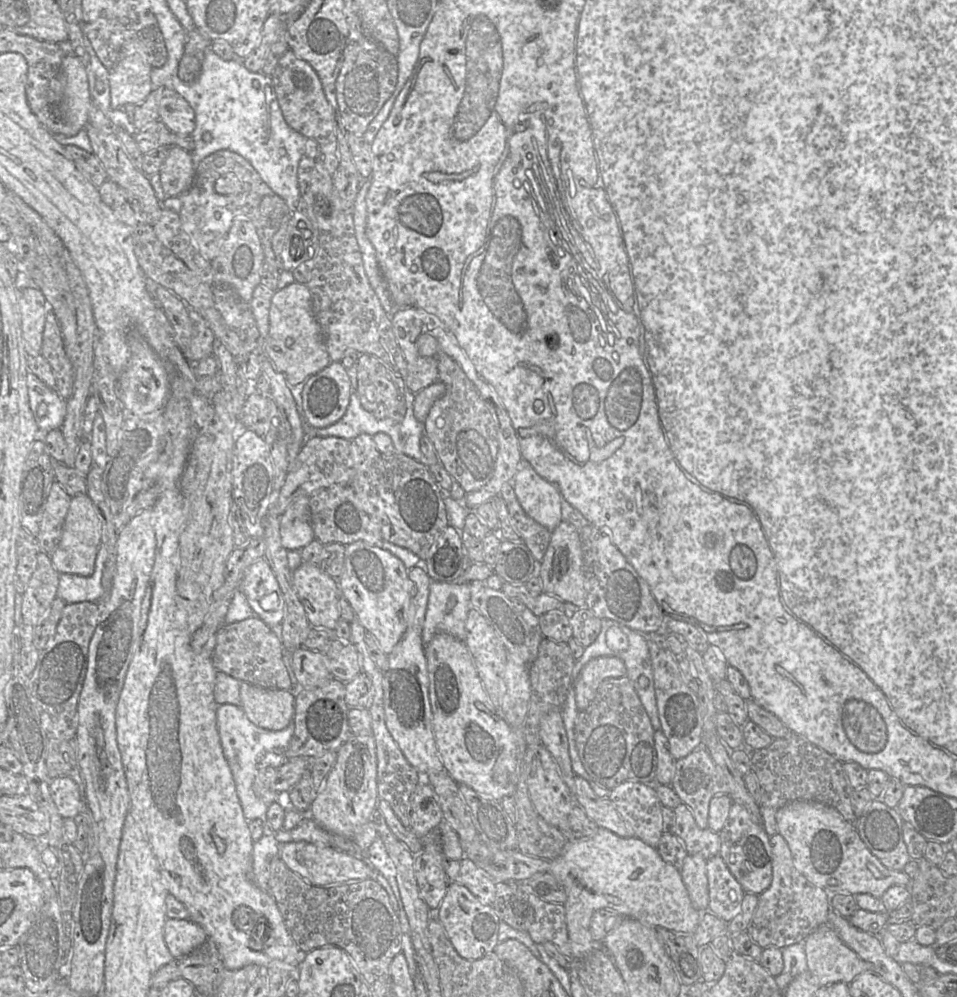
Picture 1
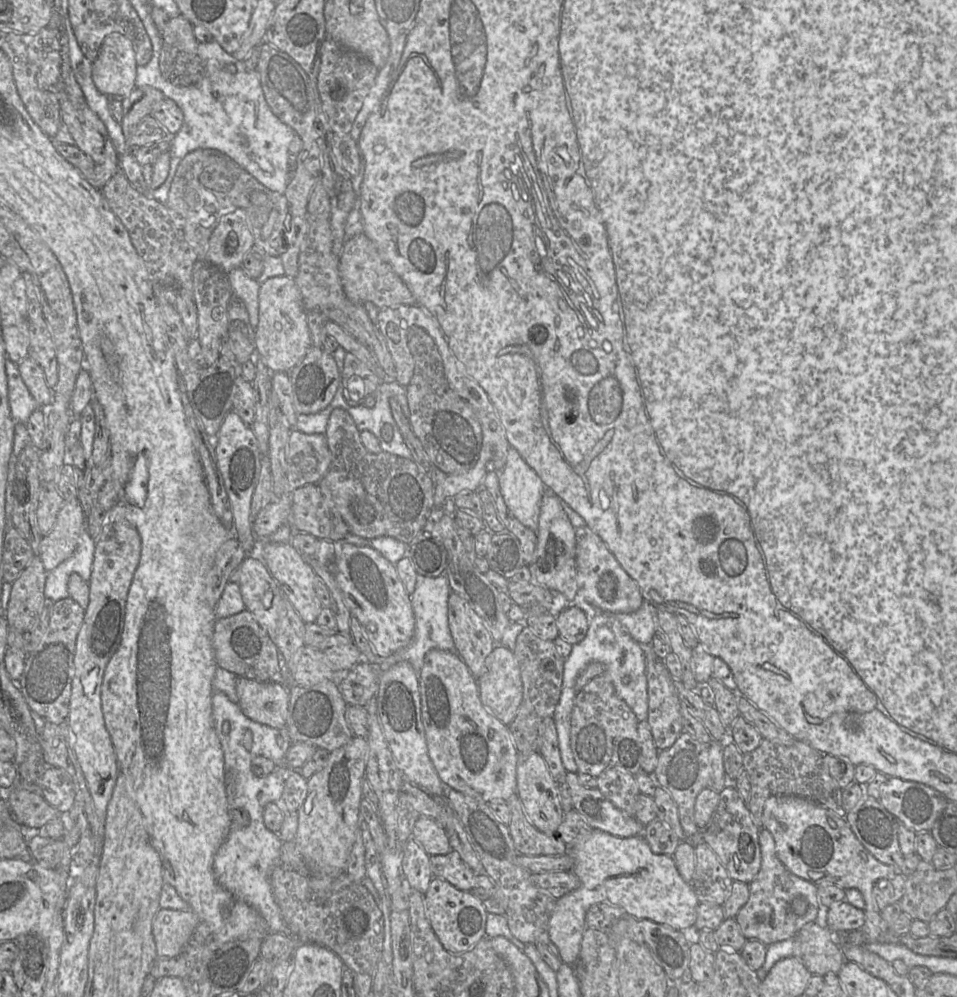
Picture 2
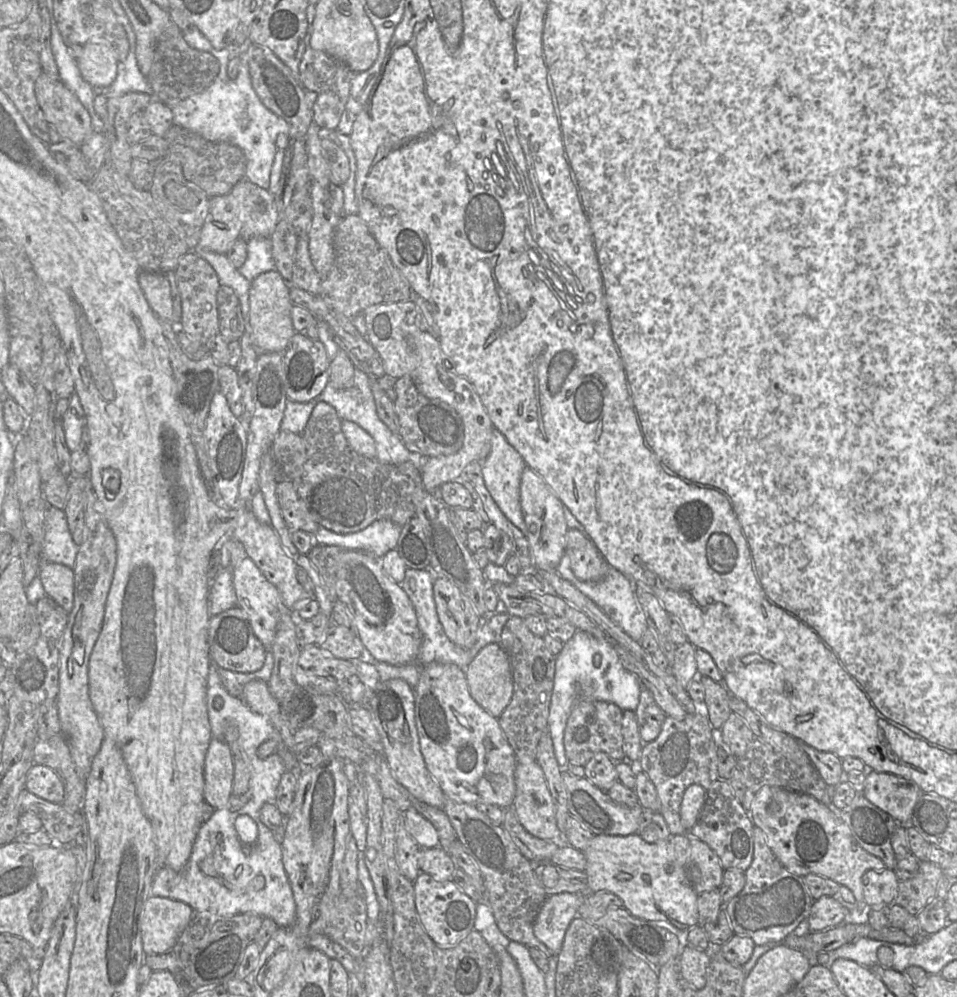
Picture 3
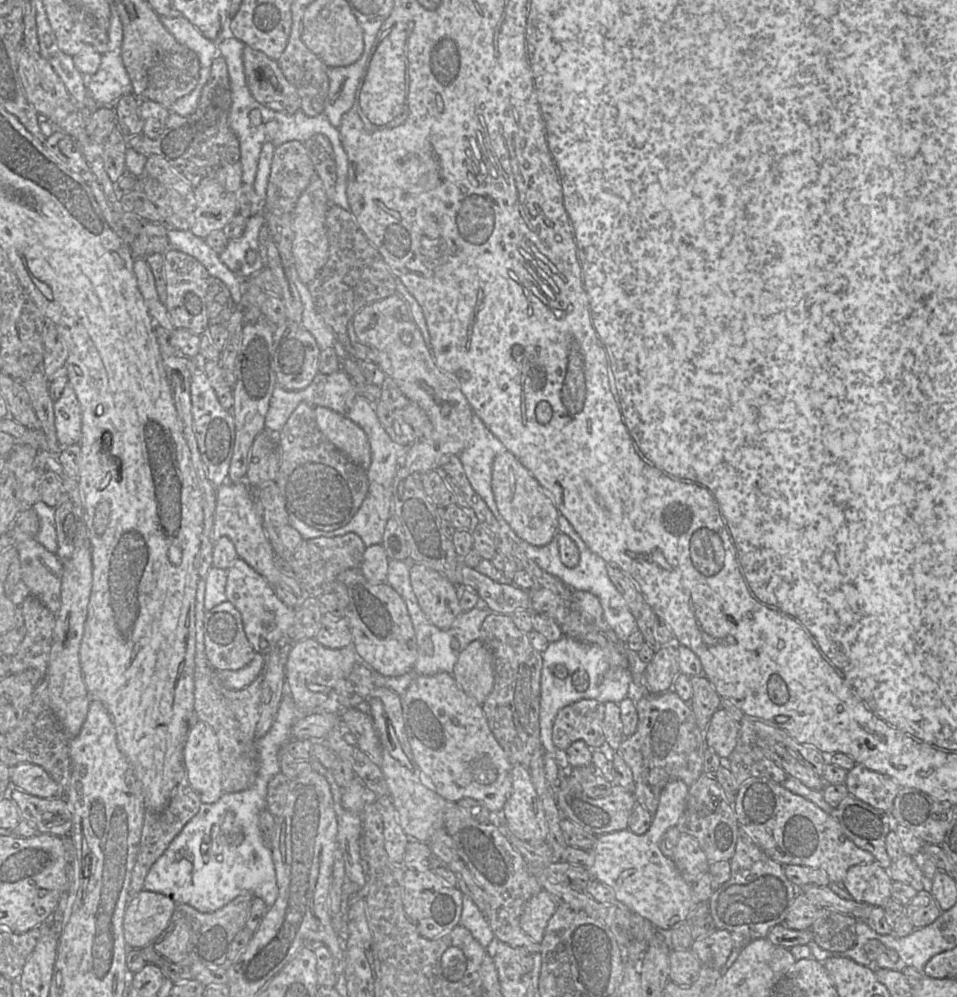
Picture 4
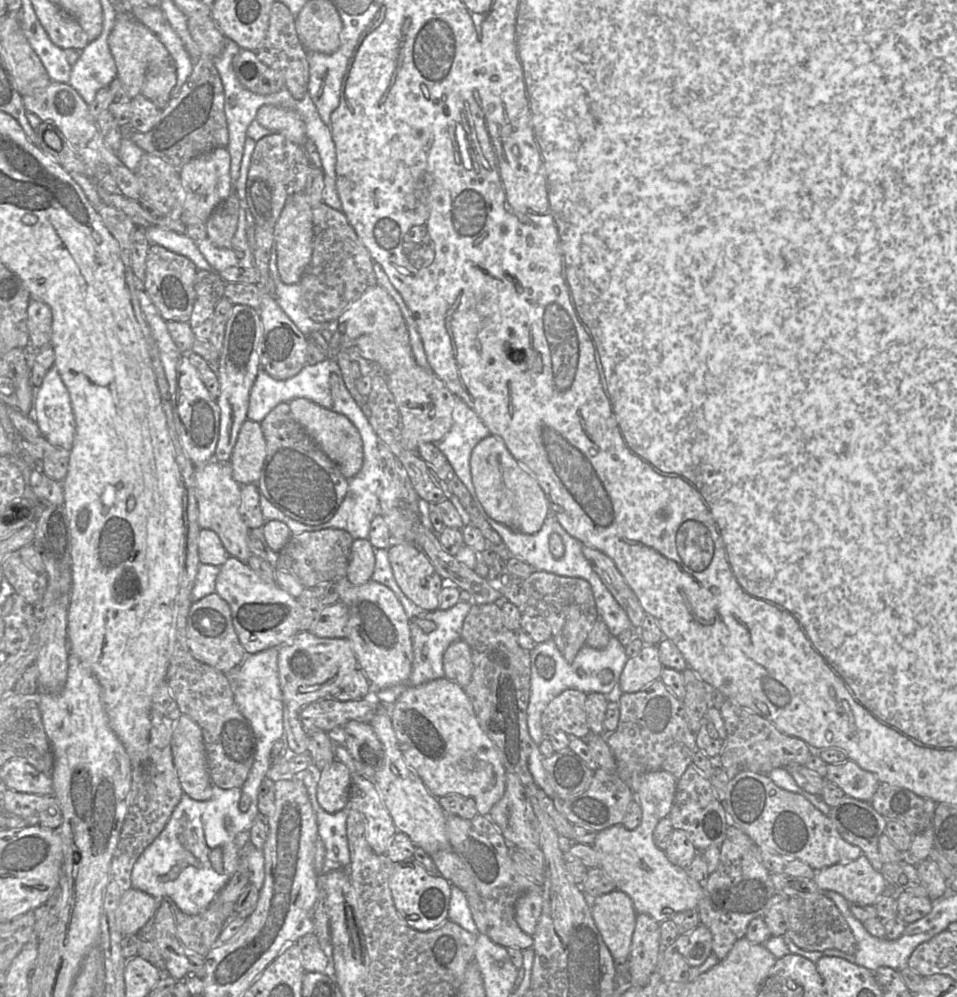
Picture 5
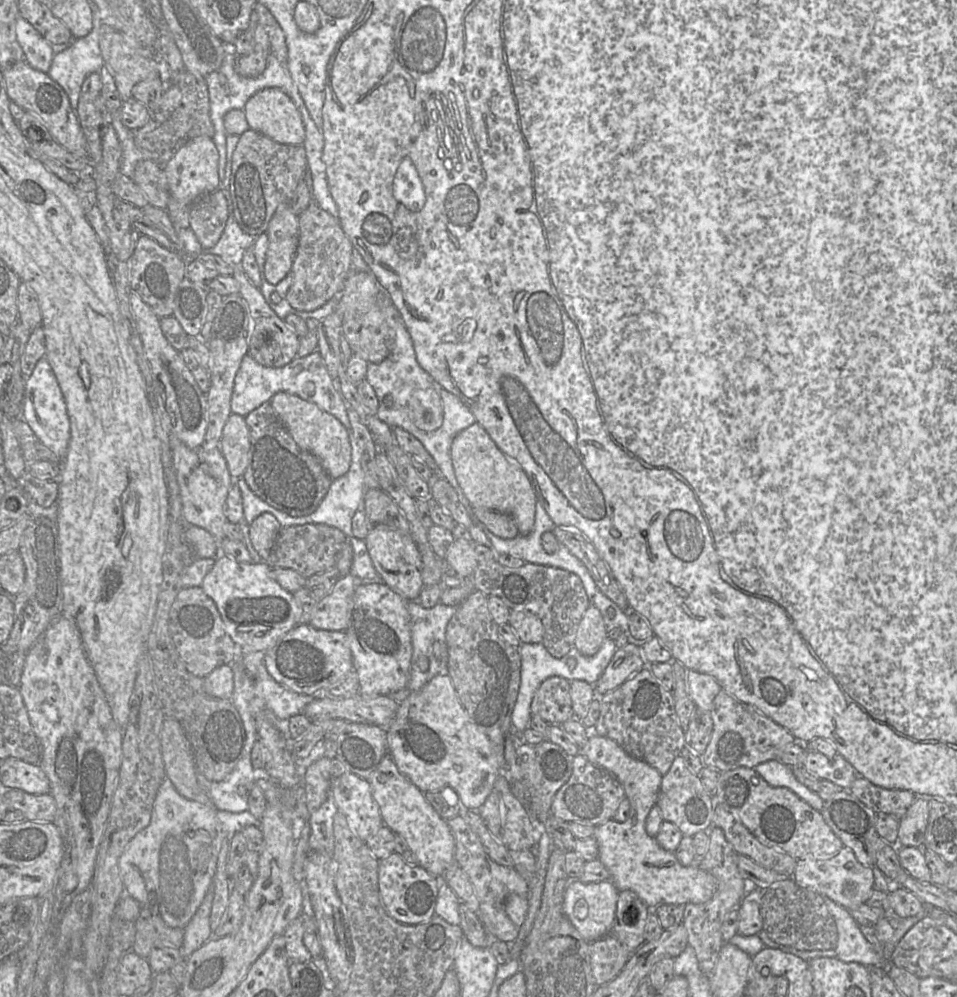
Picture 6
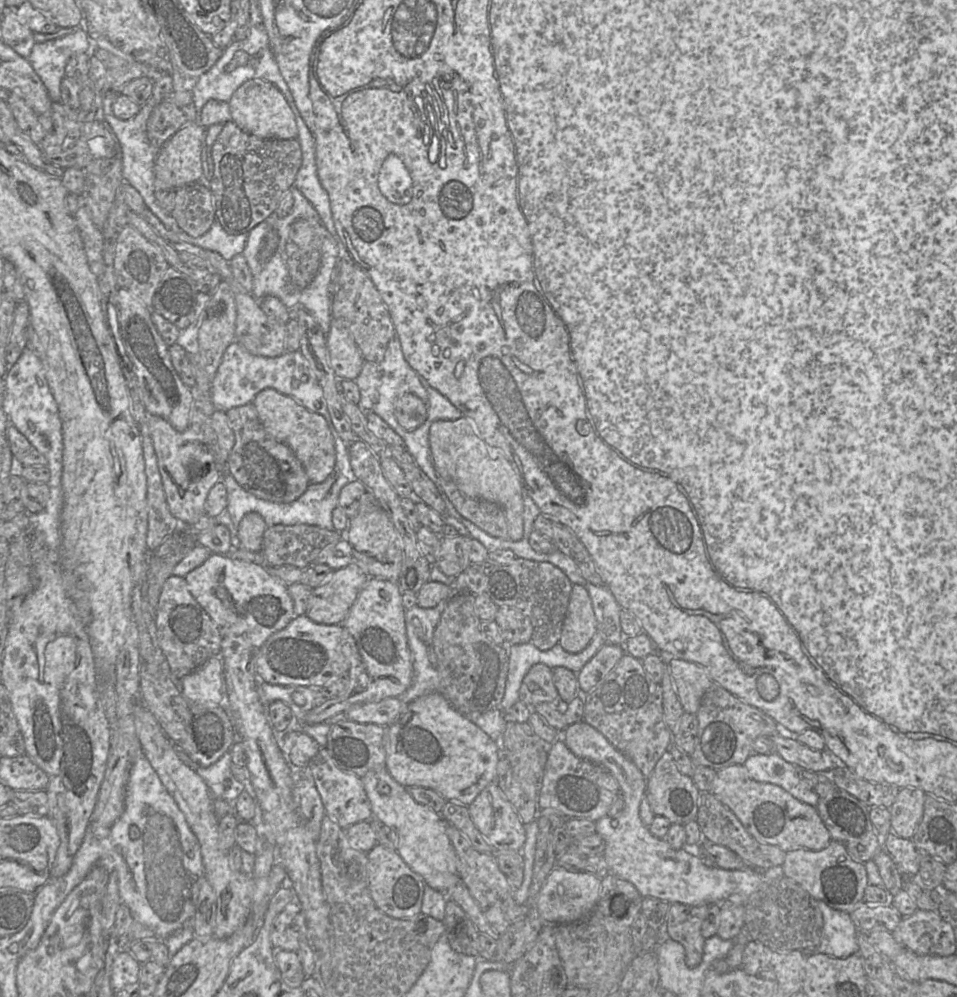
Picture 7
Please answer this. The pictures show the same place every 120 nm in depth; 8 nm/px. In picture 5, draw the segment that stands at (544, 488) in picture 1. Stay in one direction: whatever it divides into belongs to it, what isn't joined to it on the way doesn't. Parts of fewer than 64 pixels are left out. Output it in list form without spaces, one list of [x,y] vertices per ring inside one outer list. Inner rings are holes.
[[[460,398],[455,400],[452,419],[451,429],[436,446],[468,489],[474,504],[478,498],[471,478],[470,457],[474,447],[491,433],[478,414]]]

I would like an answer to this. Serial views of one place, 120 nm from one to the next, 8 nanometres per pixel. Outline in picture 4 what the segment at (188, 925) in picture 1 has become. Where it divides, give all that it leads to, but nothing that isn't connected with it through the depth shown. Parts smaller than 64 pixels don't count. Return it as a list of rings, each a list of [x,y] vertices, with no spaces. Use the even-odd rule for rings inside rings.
[[[142,890],[133,896],[125,911],[123,933],[127,945],[134,949],[153,946],[154,942],[167,930],[176,902],[160,893]]]

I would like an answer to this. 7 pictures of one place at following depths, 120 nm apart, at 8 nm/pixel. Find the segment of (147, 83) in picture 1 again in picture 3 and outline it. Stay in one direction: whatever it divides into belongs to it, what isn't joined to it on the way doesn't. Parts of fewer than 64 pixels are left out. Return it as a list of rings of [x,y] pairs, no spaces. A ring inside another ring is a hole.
[[[93,38],[85,45],[76,62],[88,83],[95,89],[105,89],[114,82],[120,61],[107,40]]]

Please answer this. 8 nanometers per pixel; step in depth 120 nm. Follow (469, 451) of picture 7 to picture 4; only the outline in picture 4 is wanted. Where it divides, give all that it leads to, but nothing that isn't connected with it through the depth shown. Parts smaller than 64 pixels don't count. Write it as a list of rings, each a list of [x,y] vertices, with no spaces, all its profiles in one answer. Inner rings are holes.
[[[509,451],[498,455],[492,466],[492,491],[497,509],[515,534],[534,546],[550,543],[558,530],[560,513],[536,478]]]

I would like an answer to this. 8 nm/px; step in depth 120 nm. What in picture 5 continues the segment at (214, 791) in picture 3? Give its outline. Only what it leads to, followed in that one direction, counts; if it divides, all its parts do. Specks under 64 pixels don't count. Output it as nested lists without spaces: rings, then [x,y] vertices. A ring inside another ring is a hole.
[[[181,715],[173,729],[171,746],[174,765],[184,793],[197,801],[211,799],[213,783],[199,725],[188,716]]]

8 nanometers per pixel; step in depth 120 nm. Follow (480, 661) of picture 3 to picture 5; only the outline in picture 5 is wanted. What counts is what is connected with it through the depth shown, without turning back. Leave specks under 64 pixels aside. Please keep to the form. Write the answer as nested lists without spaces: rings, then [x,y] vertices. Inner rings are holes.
[[[462,639],[449,645],[443,655],[445,677],[466,687],[471,681],[473,664],[469,645]]]

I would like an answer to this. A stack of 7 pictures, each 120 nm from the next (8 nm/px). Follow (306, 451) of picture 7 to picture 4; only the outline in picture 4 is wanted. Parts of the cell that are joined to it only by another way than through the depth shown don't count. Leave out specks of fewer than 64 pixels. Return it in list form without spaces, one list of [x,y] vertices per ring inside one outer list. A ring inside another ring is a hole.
[[[315,406],[314,413],[325,437],[351,461],[367,470],[371,464],[371,448],[364,430],[331,409]]]

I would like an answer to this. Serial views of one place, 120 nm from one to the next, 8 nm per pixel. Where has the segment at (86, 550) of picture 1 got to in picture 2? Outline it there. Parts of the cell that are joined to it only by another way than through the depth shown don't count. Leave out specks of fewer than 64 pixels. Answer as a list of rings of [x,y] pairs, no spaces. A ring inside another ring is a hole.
[[[78,501],[63,504],[53,529],[42,537],[38,548],[37,556],[48,572],[73,555],[85,528],[85,521],[83,508]]]

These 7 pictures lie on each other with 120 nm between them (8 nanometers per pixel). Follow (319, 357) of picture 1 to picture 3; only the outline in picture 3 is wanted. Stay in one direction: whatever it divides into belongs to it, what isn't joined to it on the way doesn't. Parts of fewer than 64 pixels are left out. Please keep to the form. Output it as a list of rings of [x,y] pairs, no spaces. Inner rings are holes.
[[[276,270],[258,275],[251,281],[249,291],[249,321],[247,334],[258,353],[280,353],[288,347],[291,338],[297,333],[293,327],[291,310],[294,306],[290,298],[290,285]]]

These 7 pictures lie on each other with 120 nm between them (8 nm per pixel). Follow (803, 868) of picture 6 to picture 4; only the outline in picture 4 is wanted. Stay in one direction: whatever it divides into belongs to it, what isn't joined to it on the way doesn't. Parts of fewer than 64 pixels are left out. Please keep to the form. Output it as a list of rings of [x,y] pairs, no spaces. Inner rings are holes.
[[[876,861],[848,869],[842,883],[856,902],[884,907],[891,898],[893,880]]]

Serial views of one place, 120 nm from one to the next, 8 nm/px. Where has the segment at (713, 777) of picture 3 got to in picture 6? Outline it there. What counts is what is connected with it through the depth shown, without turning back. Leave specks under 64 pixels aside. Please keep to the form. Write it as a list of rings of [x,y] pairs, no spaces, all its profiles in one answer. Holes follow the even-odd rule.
[[[648,667],[629,678],[619,687],[600,697],[600,716],[595,726],[587,728],[591,733],[607,737],[616,742],[627,754],[641,760],[665,775],[674,759],[685,747],[684,731],[679,723],[672,692],[667,691]]]

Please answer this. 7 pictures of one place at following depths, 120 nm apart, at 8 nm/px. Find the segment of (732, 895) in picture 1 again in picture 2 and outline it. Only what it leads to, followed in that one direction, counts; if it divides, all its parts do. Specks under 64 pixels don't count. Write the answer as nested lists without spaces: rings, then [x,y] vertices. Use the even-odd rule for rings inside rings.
[[[705,842],[693,845],[696,865],[690,887],[699,903],[723,906],[731,894],[734,880],[709,845]]]

